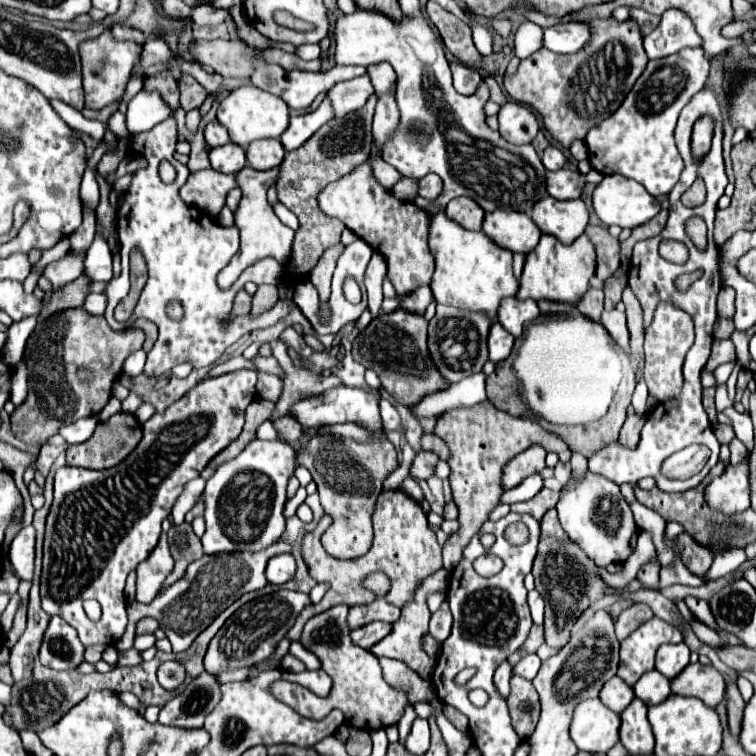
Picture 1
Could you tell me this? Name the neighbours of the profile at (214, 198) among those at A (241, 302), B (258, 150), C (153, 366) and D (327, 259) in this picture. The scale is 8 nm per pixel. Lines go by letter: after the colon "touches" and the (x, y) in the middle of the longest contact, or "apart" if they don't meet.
A: apart
B: apart
C: touches (190, 204)
D: apart

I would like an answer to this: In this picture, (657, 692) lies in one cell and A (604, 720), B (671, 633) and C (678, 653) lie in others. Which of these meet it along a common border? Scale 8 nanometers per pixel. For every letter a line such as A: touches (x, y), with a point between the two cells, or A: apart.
A: apart
B: touches (643, 674)
C: touches (662, 673)

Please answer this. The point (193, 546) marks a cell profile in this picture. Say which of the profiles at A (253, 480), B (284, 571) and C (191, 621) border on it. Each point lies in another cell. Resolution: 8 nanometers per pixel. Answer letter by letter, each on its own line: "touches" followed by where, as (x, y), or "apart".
A: touches (202, 546)
B: apart
C: touches (184, 574)

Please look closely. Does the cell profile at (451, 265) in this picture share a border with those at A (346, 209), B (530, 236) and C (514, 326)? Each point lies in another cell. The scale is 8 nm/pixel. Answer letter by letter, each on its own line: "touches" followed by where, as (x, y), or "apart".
A: touches (430, 250)
B: touches (495, 242)
C: touches (499, 305)

